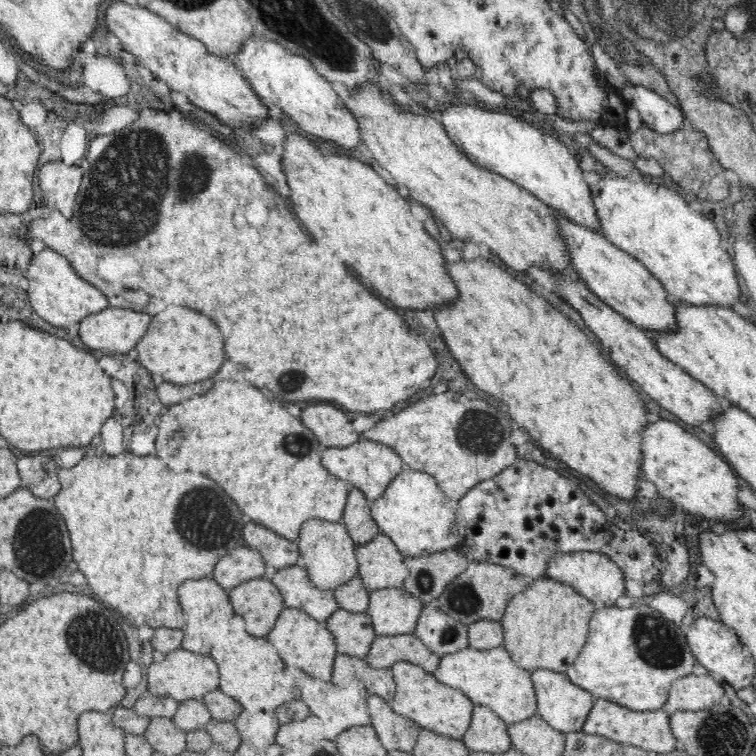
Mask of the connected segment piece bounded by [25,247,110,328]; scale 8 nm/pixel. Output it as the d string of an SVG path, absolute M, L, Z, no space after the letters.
M46 247L38 254L33 254L25 277L28 281L26 293L28 293L30 306L44 322L48 322L52 326L60 328L60 326L67 326L72 322L80 322L85 316L96 314L96 312L110 307L106 295L96 287L92 287L92 284L86 283L74 271L72 263L50 247Z

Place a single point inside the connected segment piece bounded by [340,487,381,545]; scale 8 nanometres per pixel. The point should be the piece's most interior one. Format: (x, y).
(357, 518)

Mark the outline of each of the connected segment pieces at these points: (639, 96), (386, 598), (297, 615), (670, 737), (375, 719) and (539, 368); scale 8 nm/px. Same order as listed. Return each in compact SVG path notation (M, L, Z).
M626 84L619 93L625 108L636 110L643 124L660 134L674 132L687 122L677 105L646 87Z
M404 587L383 588L369 592L368 597L366 612L372 619L376 636L414 635L416 620L423 608L420 599Z
M285 607L280 612L280 616L276 618L274 628L265 638L272 642L276 652L281 658L284 658L286 664L298 666L304 672L308 672L310 676L316 676L320 680L326 680L326 682L331 680L332 667L334 667L339 652L336 648L334 635L326 627L325 622L313 619L308 613L300 609Z
M594 698L582 731L586 734L606 737L617 743L624 743L626 746L632 745L645 752L672 752L679 744L670 729L670 717L668 716L664 709L635 711L606 699Z
M378 695L366 700L370 724L374 727L382 746L387 751L412 753L418 732L422 729L416 722L392 710L389 701Z
M464 257L458 259L457 262L445 262L445 267L450 278L454 281L456 288L458 289L458 298L452 302L452 304L446 304L442 308L436 308L434 310L434 318L436 318L436 324L440 326L442 334L444 334L444 340L446 340L446 346L450 348L450 352L454 354L454 358L460 362L462 370L466 372L466 376L484 392L488 392L490 396L496 396L498 400L506 402L508 408L510 408L510 416L514 422L514 426L520 426L525 428L529 436L536 440L538 446L549 452L553 458L556 458L560 462L564 462L568 468L576 470L578 474L586 476L597 484L598 488L602 488L606 494L612 496L618 496L621 499L630 500L638 497L639 483L637 480L642 477L642 446L643 432L649 423L647 420L647 410L644 407L644 403L640 399L636 386L626 377L609 359L602 350L596 347L596 344L580 330L578 324L574 319L570 319L564 314L560 314L558 310L554 310L554 306L542 298L540 293L534 290L534 287L528 286L526 282L529 280L520 280L520 276L516 278L514 270L506 270L502 266L498 266L491 259L486 257L477 257L474 260L465 260Z

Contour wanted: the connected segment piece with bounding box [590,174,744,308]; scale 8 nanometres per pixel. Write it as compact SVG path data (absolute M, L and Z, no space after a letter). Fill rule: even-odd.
M612 174L606 176L601 175L596 184L590 186L590 190L594 206L596 207L596 216L601 222L601 233L604 234L612 244L615 244L618 248L624 250L624 252L636 256L636 258L664 285L664 288L672 301L678 302L682 300L686 304L694 306L716 305L730 308L734 308L733 305L737 302L739 304L744 303L744 300L740 298L740 292L742 292L742 290L740 290L740 284L742 284L742 282L738 282L738 278L736 278L738 274L735 272L735 266L733 264L730 250L726 245L723 231L717 224L715 224L713 216L707 211L695 212L690 209L687 198L683 197L681 193L674 192L664 186L658 186L658 184L647 184L641 179L635 181L630 180L629 178L616 177Z

